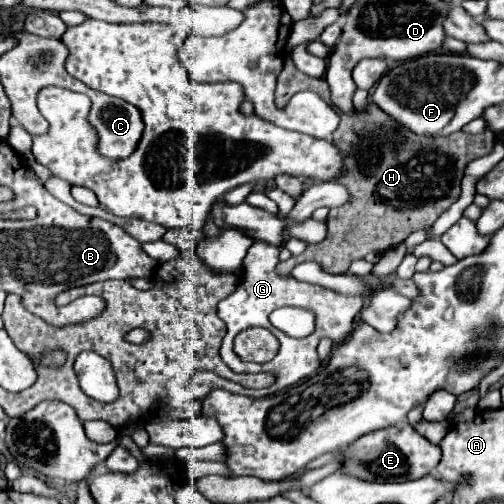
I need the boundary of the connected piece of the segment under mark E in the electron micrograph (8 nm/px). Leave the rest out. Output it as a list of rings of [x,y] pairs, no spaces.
[[[389,426],[385,430],[369,432],[353,442],[345,454],[343,470],[369,482],[405,482],[423,478],[425,474],[433,472],[439,460],[439,446],[417,434],[415,428],[409,426],[409,430],[399,430],[395,426]]]

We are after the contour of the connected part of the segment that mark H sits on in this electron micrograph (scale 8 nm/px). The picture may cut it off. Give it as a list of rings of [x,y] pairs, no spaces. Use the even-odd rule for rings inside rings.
[[[373,102],[367,114],[339,116],[341,126],[333,136],[339,136],[335,144],[343,156],[347,148],[345,176],[339,182],[349,186],[351,200],[339,208],[331,208],[327,216],[329,232],[323,242],[309,244],[301,256],[289,260],[291,264],[277,266],[281,276],[291,274],[295,264],[307,260],[321,264],[325,272],[343,274],[353,260],[365,258],[369,252],[385,252],[401,244],[415,230],[431,232],[433,222],[461,196],[461,178],[469,160],[491,154],[495,146],[495,134],[489,130],[481,134],[481,142],[465,132],[443,138],[417,136],[399,126]]]

